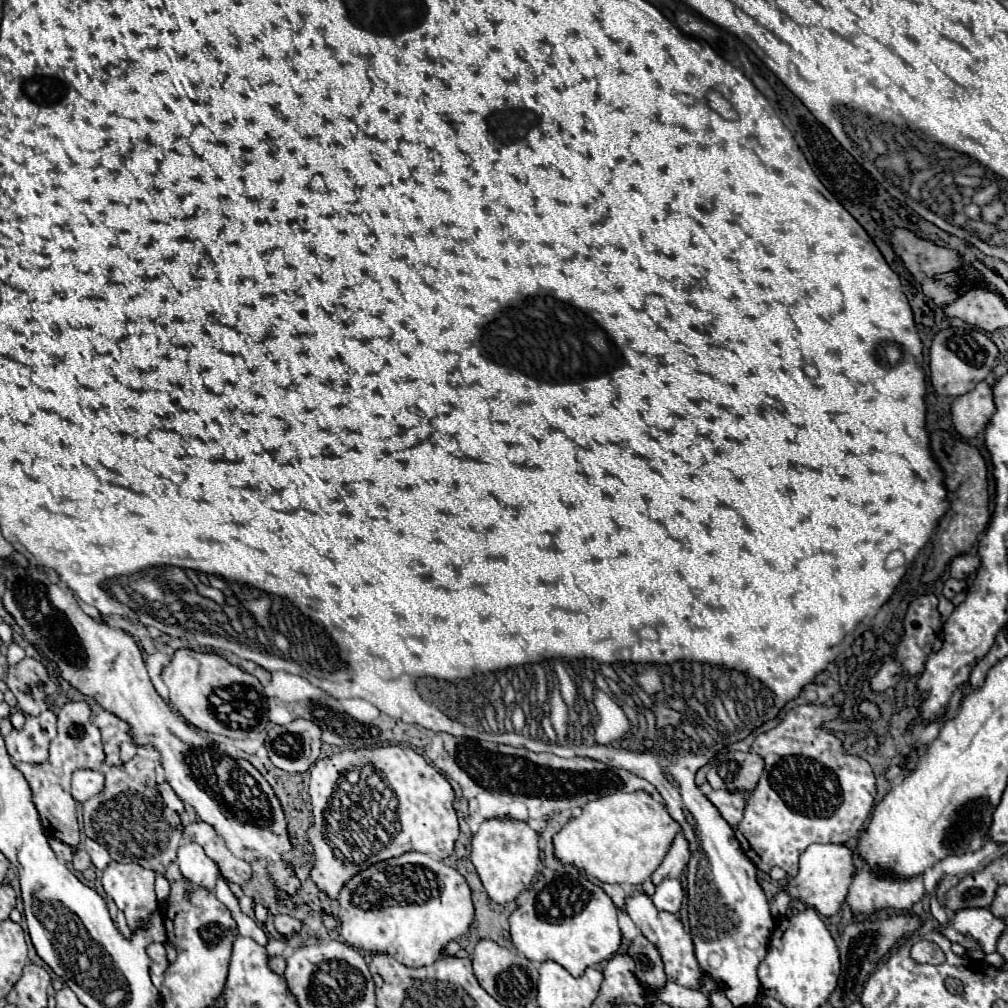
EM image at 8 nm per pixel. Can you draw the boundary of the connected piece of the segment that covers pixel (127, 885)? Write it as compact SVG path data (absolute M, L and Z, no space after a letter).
M111 862L101 876L105 894L113 898L117 908L125 914L133 932L143 928L157 910L157 894L153 888L155 878L157 872L141 868L141 864L119 862Z

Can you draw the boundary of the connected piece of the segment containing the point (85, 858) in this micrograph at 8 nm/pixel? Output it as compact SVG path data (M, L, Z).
M79 848L79 850L75 850L75 854L73 854L73 868L75 870L79 870L79 872L83 872L85 868L91 868L91 858L89 858L89 854L83 850L83 848Z

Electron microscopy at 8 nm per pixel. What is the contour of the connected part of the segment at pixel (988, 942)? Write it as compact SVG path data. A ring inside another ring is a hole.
M967 908L953 914L951 924L939 932L965 948L981 948L991 954L997 950L1001 932L1005 932L1005 920L993 916L987 908Z

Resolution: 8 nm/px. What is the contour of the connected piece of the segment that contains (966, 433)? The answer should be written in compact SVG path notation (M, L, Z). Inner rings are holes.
M979 382L971 392L955 398L951 404L951 422L963 438L975 438L985 428L993 412L991 386L987 382Z

